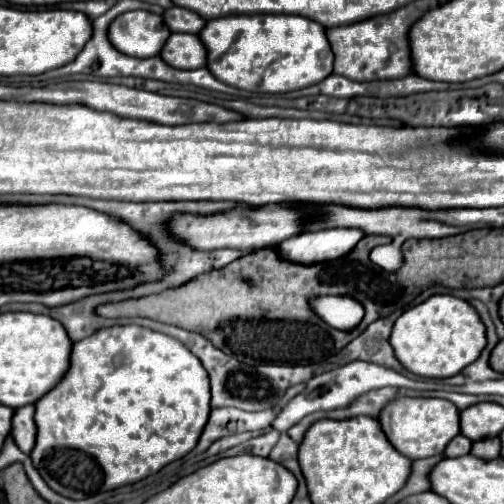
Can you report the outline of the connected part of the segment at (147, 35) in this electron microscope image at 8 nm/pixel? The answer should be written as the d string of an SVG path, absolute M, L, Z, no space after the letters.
M133 10L117 16L107 30L109 42L119 52L135 58L151 58L161 52L161 44L165 44L169 34L163 18L147 10Z

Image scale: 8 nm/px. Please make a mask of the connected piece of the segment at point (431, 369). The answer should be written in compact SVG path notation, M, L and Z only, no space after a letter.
M435 294L397 318L391 344L409 372L427 378L449 378L479 358L487 346L487 336L485 324L467 300L451 294Z

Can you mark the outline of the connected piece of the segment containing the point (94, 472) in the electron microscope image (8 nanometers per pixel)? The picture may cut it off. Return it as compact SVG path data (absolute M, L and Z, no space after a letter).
M129 324L129 326L111 326L111 328L105 328L105 330L99 330L79 342L73 344L73 350L71 350L71 364L69 364L69 370L65 372L65 376L41 398L37 400L35 404L35 424L37 424L37 440L35 440L35 448L31 450L31 460L33 460L33 466L39 470L41 478L49 484L49 488L53 488L57 494L65 496L65 498L87 498L91 494L97 494L97 492L107 492L107 490L115 490L119 486L125 486L125 484L133 484L133 482L139 482L151 474L157 474L163 466L167 466L169 462L173 460L179 460L183 458L185 454L189 454L205 424L207 424L207 418L209 418L209 376L203 368L203 364L197 360L197 356L193 356L193 352L189 352L179 340L167 336L167 334L161 334L161 332L153 332L149 328L141 328L141 326L135 326L135 324Z

